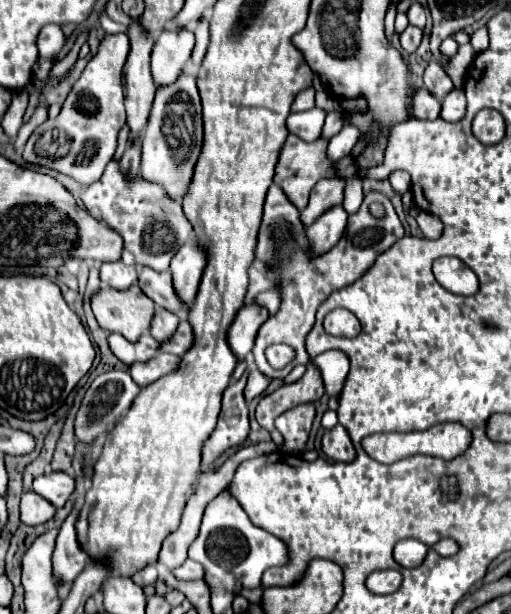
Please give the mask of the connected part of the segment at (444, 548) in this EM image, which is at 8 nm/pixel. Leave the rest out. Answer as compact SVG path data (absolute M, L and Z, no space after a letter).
M444 538L444 540L440 540L440 542L434 546L434 550L436 550L440 556L454 556L454 554L458 554L458 544L456 544L452 538Z

